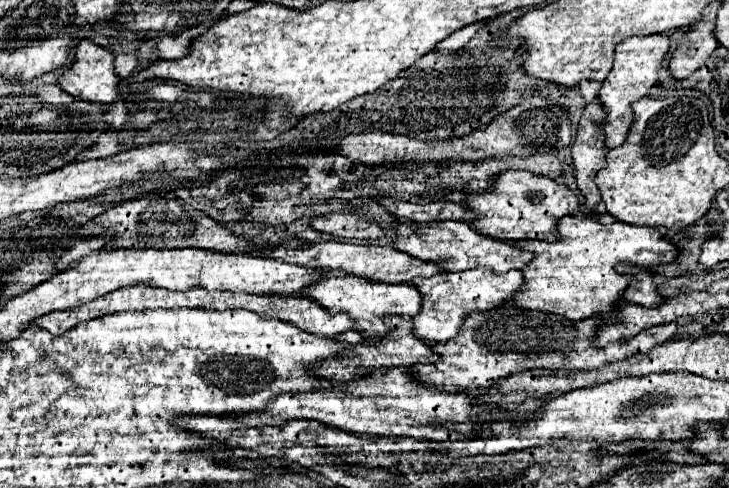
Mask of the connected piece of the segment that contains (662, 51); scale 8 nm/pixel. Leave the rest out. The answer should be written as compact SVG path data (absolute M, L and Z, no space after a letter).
M650 34L650 36L634 36L626 38L616 46L616 56L614 56L614 68L610 70L608 78L602 82L602 88L598 92L602 106L608 112L606 120L606 146L616 148L620 146L630 132L630 124L634 120L632 112L632 102L646 96L652 86L658 84L658 72L662 70L666 56L670 50L670 38L666 34Z

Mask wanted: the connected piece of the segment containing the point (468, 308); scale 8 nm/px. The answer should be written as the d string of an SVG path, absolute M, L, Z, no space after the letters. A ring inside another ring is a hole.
M474 268L454 274L452 272L436 274L434 278L414 278L410 282L418 286L422 294L422 310L418 316L414 316L414 332L418 334L418 338L424 338L428 342L448 342L450 338L458 336L458 332L462 330L462 322L470 314L488 312L496 306L508 304L518 294L518 288L522 288L524 276L518 270L508 270L506 274L494 274L486 268L482 270Z

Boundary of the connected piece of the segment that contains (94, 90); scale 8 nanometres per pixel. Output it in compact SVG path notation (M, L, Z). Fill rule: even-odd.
M82 40L76 48L76 60L74 66L64 72L60 76L60 86L64 92L82 98L82 100L90 100L90 102L98 102L98 104L110 104L110 102L118 102L118 88L120 88L120 78L114 70L114 54L110 48L98 46L90 40Z

